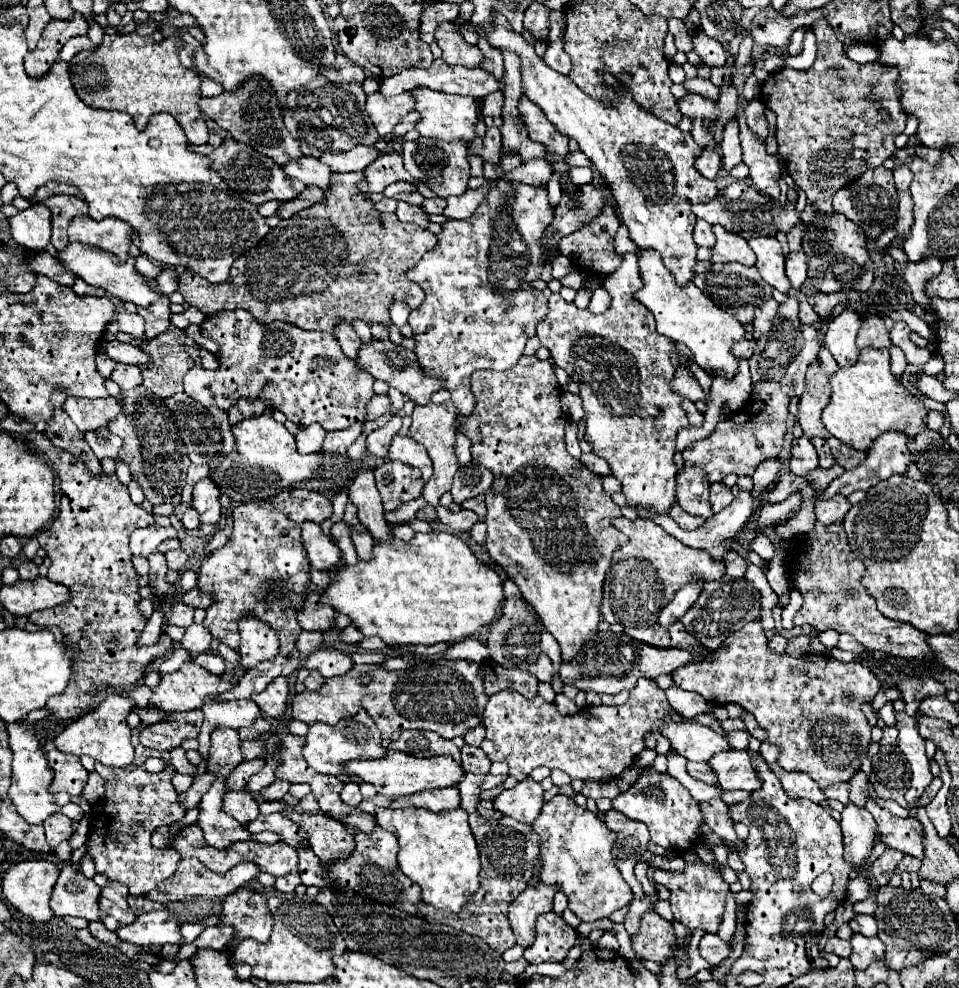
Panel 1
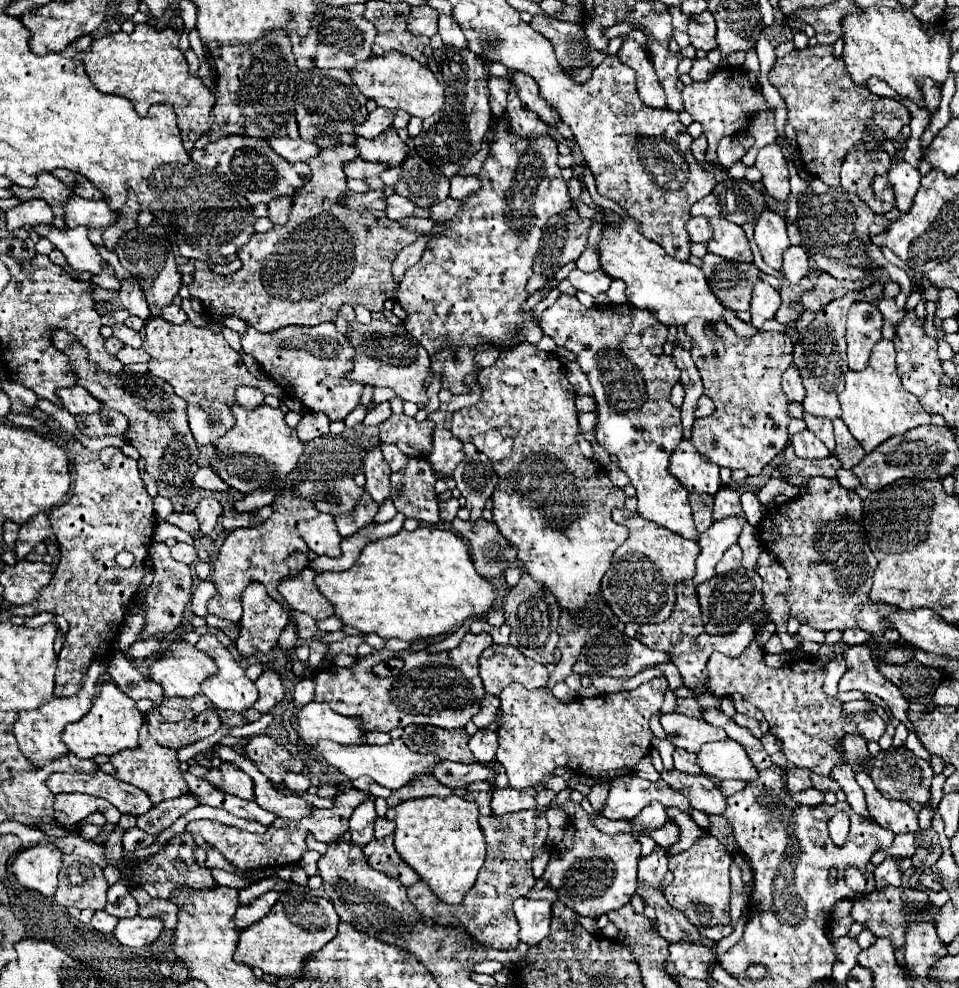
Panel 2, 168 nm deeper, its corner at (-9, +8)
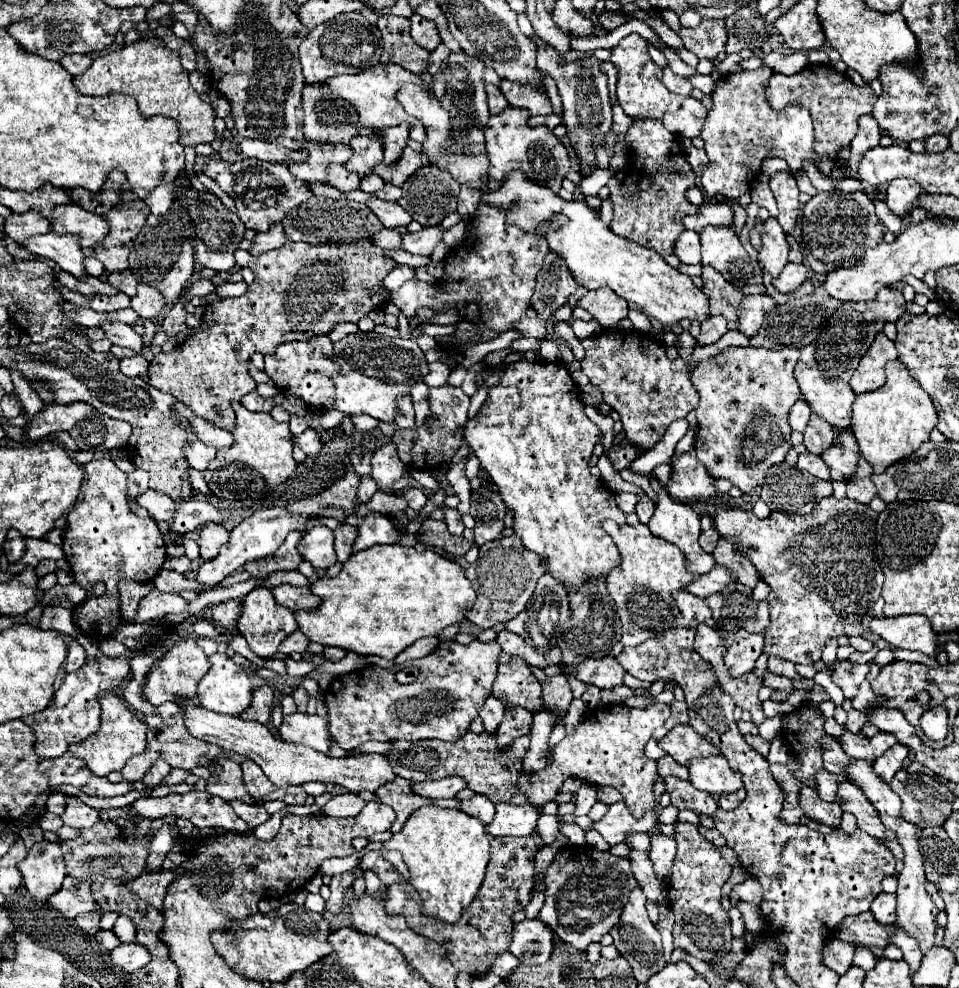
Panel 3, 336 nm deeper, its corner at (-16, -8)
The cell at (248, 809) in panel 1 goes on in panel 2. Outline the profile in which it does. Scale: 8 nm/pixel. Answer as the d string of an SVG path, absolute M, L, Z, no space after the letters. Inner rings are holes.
M223 762L219 768L211 768L205 780L221 788L223 792L239 796L243 800L253 800L253 780L231 762Z

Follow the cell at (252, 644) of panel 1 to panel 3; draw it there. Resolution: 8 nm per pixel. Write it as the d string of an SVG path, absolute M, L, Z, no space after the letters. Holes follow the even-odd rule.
M260 586L260 588L254 588L250 594L246 594L244 610L242 610L240 618L238 618L238 630L248 640L248 646L256 656L272 658L278 652L280 642L286 636L290 636L296 628L298 628L298 624L296 624L294 614L288 608L276 604L276 600L274 600L274 596L272 596L272 592L268 588Z

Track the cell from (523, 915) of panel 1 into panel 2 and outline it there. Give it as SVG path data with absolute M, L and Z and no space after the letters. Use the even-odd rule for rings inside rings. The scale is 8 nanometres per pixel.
M517 898L513 904L515 918L519 922L519 940L533 946L549 934L551 902Z

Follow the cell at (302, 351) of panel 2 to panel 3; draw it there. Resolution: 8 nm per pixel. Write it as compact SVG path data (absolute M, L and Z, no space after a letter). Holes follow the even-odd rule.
M322 336L316 340L308 340L308 342L282 344L272 356L264 356L264 362L266 362L264 372L284 394L292 394L300 398L306 406L322 414L336 408L332 376L340 374L340 366L334 362L332 342L328 338Z

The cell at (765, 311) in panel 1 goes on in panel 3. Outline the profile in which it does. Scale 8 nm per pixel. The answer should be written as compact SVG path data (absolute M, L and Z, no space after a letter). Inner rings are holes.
M746 296L744 304L740 304L740 332L746 336L754 336L766 318L766 312L772 310L776 306L776 302L768 296Z

